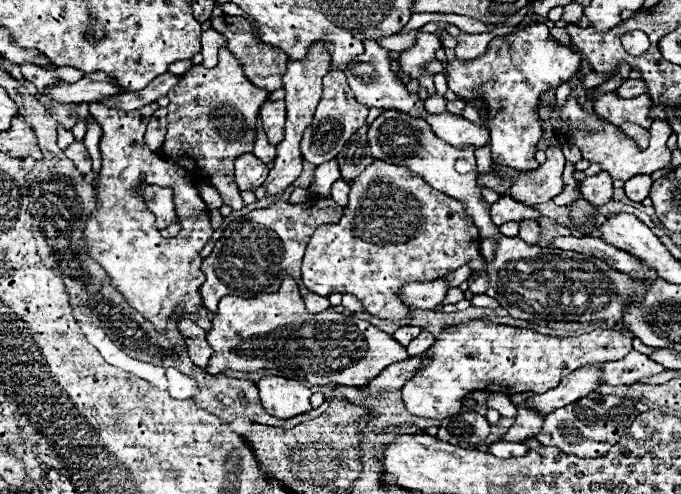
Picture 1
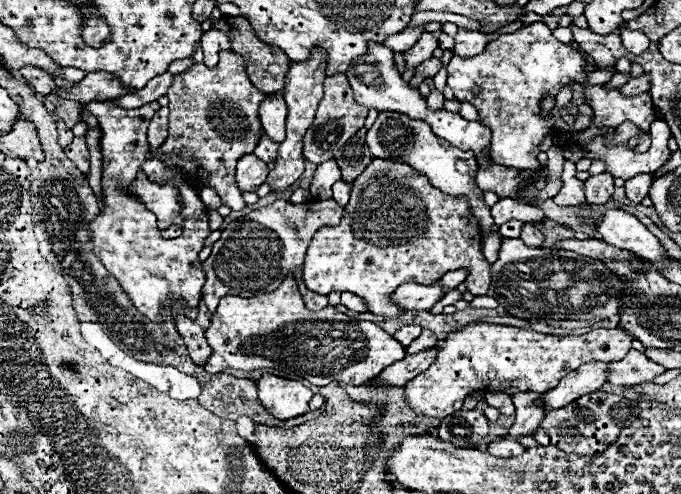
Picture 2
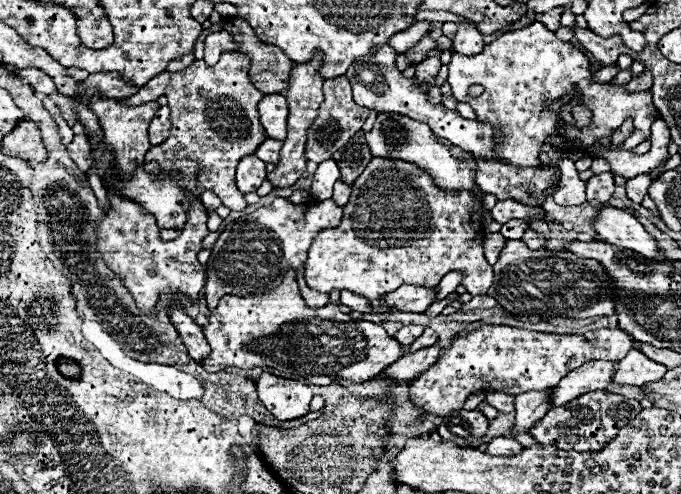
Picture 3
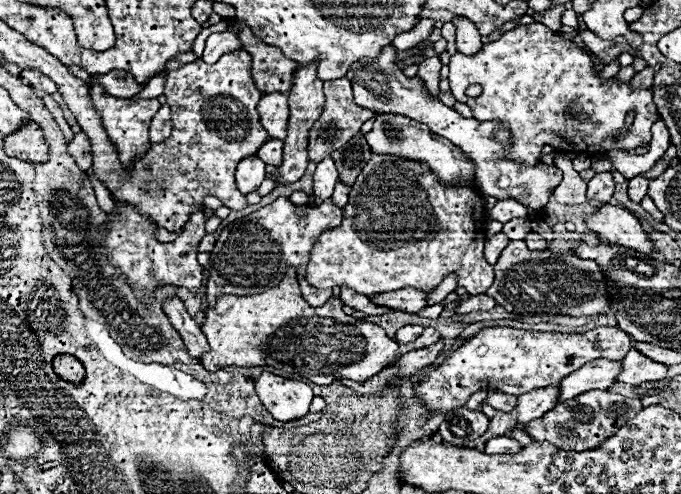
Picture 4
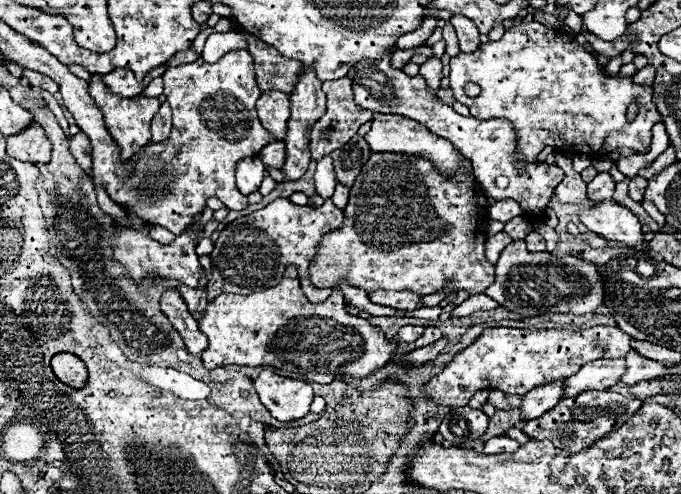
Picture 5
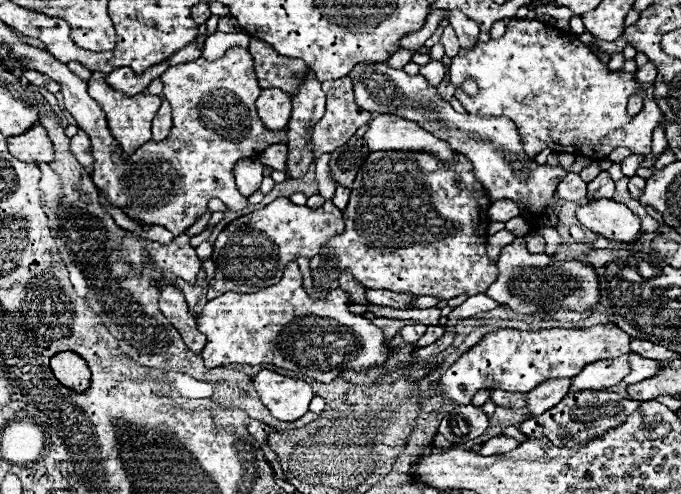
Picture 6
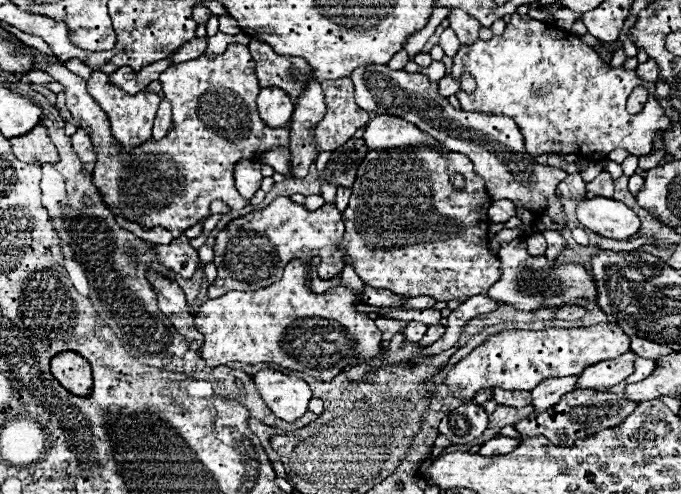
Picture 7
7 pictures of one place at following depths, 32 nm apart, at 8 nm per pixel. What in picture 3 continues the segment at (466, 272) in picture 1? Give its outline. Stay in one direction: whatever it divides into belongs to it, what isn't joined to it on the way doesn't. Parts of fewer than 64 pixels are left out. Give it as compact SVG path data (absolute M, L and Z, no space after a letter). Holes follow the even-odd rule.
M452 272L452 274L444 276L444 278L440 280L440 284L438 284L438 292L435 300L442 300L442 298L446 298L450 292L454 292L456 286L460 284L460 280L462 280L462 274L458 274L458 272Z

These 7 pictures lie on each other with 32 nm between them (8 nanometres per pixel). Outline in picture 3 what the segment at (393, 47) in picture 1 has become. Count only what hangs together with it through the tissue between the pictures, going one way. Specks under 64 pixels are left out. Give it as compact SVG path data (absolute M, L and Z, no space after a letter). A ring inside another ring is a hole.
M418 22L418 24L414 24L412 28L408 28L408 30L400 32L400 34L394 34L394 36L388 40L388 46L392 46L398 54L402 54L402 52L410 50L416 42L420 42L420 38L422 38L424 34L428 34L428 26L430 26L430 22Z

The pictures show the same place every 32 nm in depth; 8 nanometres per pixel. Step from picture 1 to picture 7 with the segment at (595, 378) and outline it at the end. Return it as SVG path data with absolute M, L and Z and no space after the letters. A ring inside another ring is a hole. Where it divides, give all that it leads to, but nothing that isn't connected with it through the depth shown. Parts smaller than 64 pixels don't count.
M632 352L622 354L620 358L614 358L612 362L596 362L596 366L584 368L584 372L576 380L576 390L580 388L610 388L626 380L634 372L634 356Z

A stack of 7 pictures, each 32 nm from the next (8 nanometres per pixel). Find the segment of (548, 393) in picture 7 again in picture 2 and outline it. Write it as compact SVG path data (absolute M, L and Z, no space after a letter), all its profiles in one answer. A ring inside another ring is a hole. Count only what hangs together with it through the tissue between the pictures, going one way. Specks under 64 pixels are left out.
M516 394L512 396L512 402L516 406L516 422L514 426L508 430L506 438L520 438L520 436L532 436L536 432L536 428L540 426L542 418L544 418L544 410L538 404L538 396L540 394Z

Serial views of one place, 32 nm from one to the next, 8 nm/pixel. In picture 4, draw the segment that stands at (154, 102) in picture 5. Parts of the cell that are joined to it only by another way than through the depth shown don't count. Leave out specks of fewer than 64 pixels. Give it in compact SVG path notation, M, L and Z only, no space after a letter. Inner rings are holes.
M94 86L90 96L92 96L92 106L96 108L96 112L102 118L102 126L104 126L110 142L116 146L120 164L124 168L132 168L136 158L142 158L144 150L150 148L148 126L150 126L150 120L154 118L154 114L158 112L158 108L160 108L160 102L158 100L140 100L136 104L130 104L124 98L112 98L112 96L104 94L104 90L100 86Z

